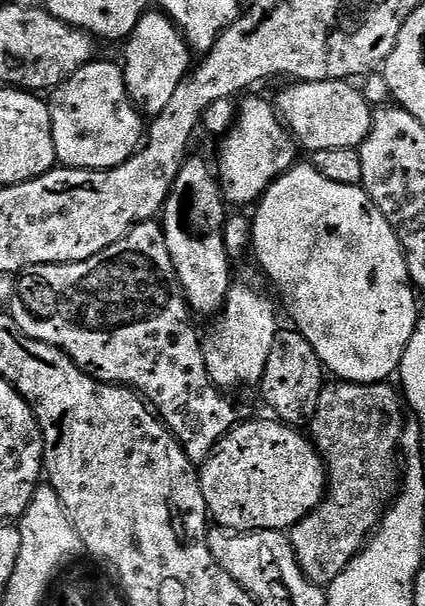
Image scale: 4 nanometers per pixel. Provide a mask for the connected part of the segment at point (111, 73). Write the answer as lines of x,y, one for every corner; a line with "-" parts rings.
96,58
64,80
52,96
49,103
55,158
62,167
116,168
139,151
145,139
145,120
127,93
118,63

